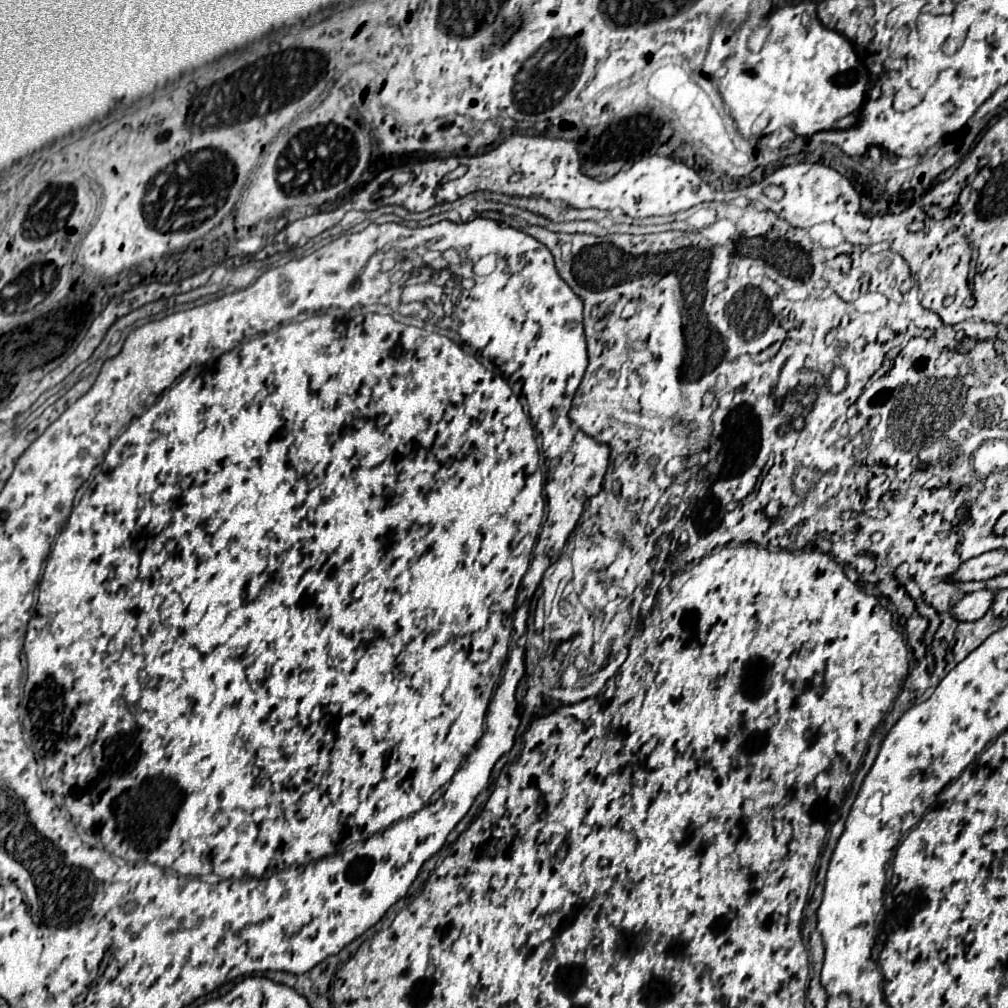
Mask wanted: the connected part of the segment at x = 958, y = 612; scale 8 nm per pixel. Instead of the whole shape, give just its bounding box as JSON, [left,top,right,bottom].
[952,590,996,620]

